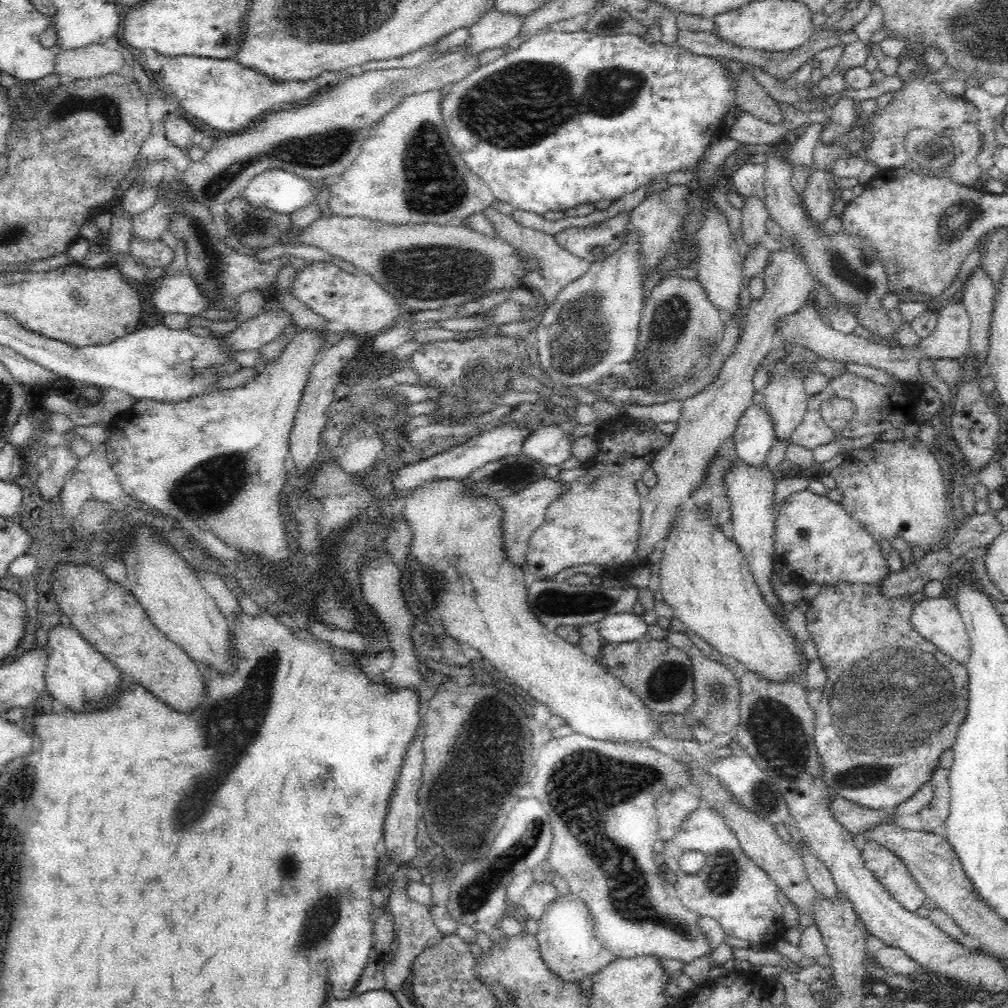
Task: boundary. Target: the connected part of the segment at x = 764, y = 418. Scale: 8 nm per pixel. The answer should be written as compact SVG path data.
M750 405L735 428L736 462L750 467L763 467L775 444L774 427L765 407Z

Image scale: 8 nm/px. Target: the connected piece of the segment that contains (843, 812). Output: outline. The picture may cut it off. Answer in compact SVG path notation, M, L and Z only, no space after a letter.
M839 797L831 798L829 812L836 822L852 834L871 830L875 825L886 822L889 816L888 810L863 808Z

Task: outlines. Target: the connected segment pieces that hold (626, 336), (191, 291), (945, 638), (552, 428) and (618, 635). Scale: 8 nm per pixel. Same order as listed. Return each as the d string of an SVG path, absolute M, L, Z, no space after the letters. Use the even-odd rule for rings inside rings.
M628 235L625 241L608 258L598 262L591 262L588 272L578 280L565 286L548 310L541 318L542 324L537 328L535 343L542 371L558 386L567 388L582 387L591 389L593 383L603 381L616 364L628 362L632 358L637 346L638 326L641 309L644 305L642 297L643 282L640 277L640 245L638 241Z
M188 272L164 276L156 293L144 302L144 316L162 318L170 314L200 315L211 306Z
M927 598L914 604L912 627L953 661L966 664L971 654L969 634L957 606L948 598Z
M557 424L542 426L526 439L520 456L538 462L544 468L559 466L571 458L571 442Z
M633 612L610 613L595 624L603 644L641 640L646 637L648 626Z

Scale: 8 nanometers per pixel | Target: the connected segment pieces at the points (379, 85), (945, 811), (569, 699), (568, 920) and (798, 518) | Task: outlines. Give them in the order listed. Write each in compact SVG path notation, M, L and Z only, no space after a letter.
M455 49L443 55L437 55L414 68L368 71L355 77L344 75L341 82L330 92L316 94L316 98L312 98L305 104L278 108L260 117L247 129L216 141L211 150L206 153L205 158L187 167L181 174L181 178L185 180L185 186L193 194L195 200L205 204L213 211L218 211L225 203L239 196L248 186L249 180L252 180L256 174L270 168L287 170L314 182L342 174L360 154L360 146L370 136L370 128L374 128L376 122L384 114L390 113L404 96L414 94L414 92L448 87L464 80L478 66L478 55L466 59L462 57L460 50Z
M938 767L931 774L931 783L934 787L934 798L918 812L918 819L924 825L926 831L943 825L949 816L951 802L951 791L949 788L949 771L946 768Z
M448 479L443 481L430 481L422 485L411 495L408 495L405 501L403 517L407 520L407 524L410 525L413 532L412 544L408 549L411 550L411 553L418 559L418 562L423 564L425 570L433 570L433 574L437 576L438 580L431 586L433 590L435 590L434 614L436 614L436 616L434 616L434 618L437 618L437 621L442 622L443 625L446 626L446 634L455 638L458 642L463 642L470 646L470 648L478 650L482 658L487 658L503 677L508 678L510 682L514 682L516 686L522 686L522 690L528 692L532 698L540 702L540 706L548 708L552 715L563 718L566 725L578 734L588 738L610 742L641 742L640 745L647 744L647 740L650 740L650 738L658 738L658 734L660 734L658 716L645 706L641 698L635 692L632 692L631 688L628 688L619 678L616 678L599 659L588 656L579 644L572 644L560 638L560 635L557 635L555 632L548 631L547 628L536 619L532 610L528 609L526 596L528 595L527 586L529 578L524 570L510 563L504 556L502 533L500 533L500 524L502 524L504 511L498 507L496 499L491 496L472 495L472 489L464 487L462 481Z
M572 893L567 896L558 895L556 900L546 907L544 914L539 920L539 930L535 936L540 955L542 955L542 961L544 961L548 970L560 977L562 981L580 984L584 978L590 975L596 976L605 966L608 966L608 964L616 959L617 956L603 947L597 940L597 937L594 935L594 928L592 915L590 915L590 911L584 905L584 902L580 901Z
M807 489L791 494L781 502L774 524L774 544L776 554L784 556L795 578L802 584L815 583L824 586L838 584L879 584L888 576L888 561L882 557L880 545L854 520L840 503L834 502L826 495L814 494Z

